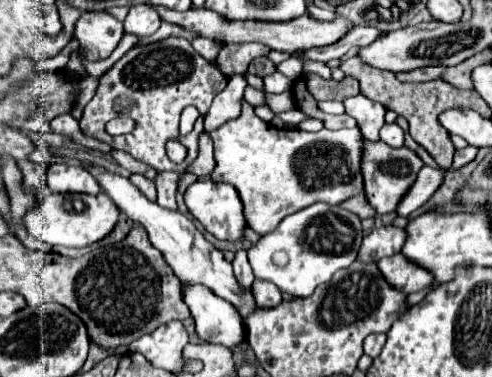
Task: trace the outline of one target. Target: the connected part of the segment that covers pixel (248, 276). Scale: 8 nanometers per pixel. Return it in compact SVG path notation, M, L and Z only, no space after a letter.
M240 250L236 252L236 258L234 258L234 278L238 280L238 284L242 284L242 288L250 288L252 282L254 282L254 274L252 274L252 268L248 264L248 258L246 258L246 252Z

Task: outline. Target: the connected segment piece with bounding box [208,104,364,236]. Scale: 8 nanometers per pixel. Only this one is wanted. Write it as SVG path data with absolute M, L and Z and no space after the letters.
M242 104L238 118L208 132L214 144L216 166L212 180L232 184L244 204L248 226L258 234L272 232L288 214L314 202L342 204L364 192L362 184L362 144L360 128L304 132L274 128L260 120L250 104Z

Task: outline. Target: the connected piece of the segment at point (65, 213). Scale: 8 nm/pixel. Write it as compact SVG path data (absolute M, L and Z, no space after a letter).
M46 194L40 204L36 204L32 210L24 216L26 230L52 244L52 246L68 246L68 248L84 248L94 242L100 242L106 238L116 222L120 220L120 208L104 194Z

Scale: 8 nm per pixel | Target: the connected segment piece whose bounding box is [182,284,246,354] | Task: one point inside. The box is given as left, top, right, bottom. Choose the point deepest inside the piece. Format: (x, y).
(217, 321)

